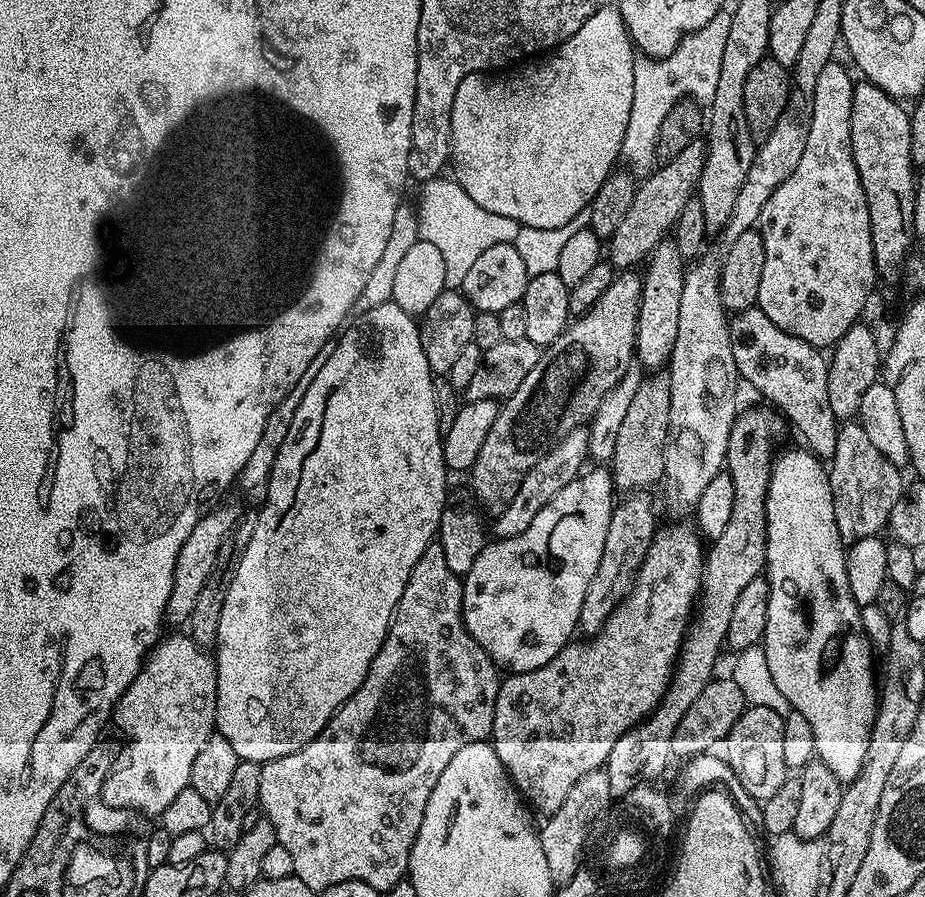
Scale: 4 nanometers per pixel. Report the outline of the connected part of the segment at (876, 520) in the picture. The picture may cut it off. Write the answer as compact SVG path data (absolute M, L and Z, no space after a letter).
M841 423L838 446L834 446L828 477L830 490L834 494L834 518L845 545L885 531L894 502L898 502L898 498L906 492L906 483L900 472L901 469L890 462L890 458L886 458L870 443L870 437L866 435L866 430L862 430L860 423Z

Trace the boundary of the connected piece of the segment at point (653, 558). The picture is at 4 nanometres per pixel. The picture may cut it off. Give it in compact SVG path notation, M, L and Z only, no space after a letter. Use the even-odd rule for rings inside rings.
M691 523L688 524L672 524L669 528L661 527L657 531L642 566L636 572L636 583L632 585L631 592L612 611L610 618L600 627L599 632L591 638L580 638L584 640L578 641L579 639L577 639L575 642L569 642L558 655L550 658L550 662L546 662L546 666L542 666L538 670L513 672L501 679L498 698L494 702L494 722L492 723L490 743L498 754L498 758L502 758L502 766L508 772L508 779L516 785L517 792L537 813L539 813L538 811L544 812L543 814L556 812L558 806L562 806L562 802L566 802L566 794L570 794L570 786L574 786L574 782L578 782L578 778L591 772L601 771L608 763L610 750L614 750L614 742L618 742L618 738L622 738L622 734L629 732L635 724L641 724L659 706L660 699L666 694L668 683L672 680L672 674L676 670L676 662L680 659L681 647L690 631L690 621L693 619L694 609L698 604L700 583L704 577L706 544L699 531Z

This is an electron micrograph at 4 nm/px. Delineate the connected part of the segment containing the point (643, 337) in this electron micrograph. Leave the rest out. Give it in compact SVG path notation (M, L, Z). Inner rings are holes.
M665 238L646 261L643 269L642 294L640 295L640 313L636 319L635 359L641 369L660 370L668 363L674 350L674 338L678 338L678 309L682 298L682 286L686 261L678 250L675 239Z

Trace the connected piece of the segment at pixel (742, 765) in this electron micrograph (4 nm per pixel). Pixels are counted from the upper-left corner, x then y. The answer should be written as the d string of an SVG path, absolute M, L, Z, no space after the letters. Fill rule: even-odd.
M748 706L738 718L738 722L734 722L730 734L722 742L722 752L730 770L738 774L738 782L742 782L746 794L750 794L750 798L754 798L757 802L771 798L782 787L782 782L790 778L786 758L782 755L783 725L784 717L769 707Z

